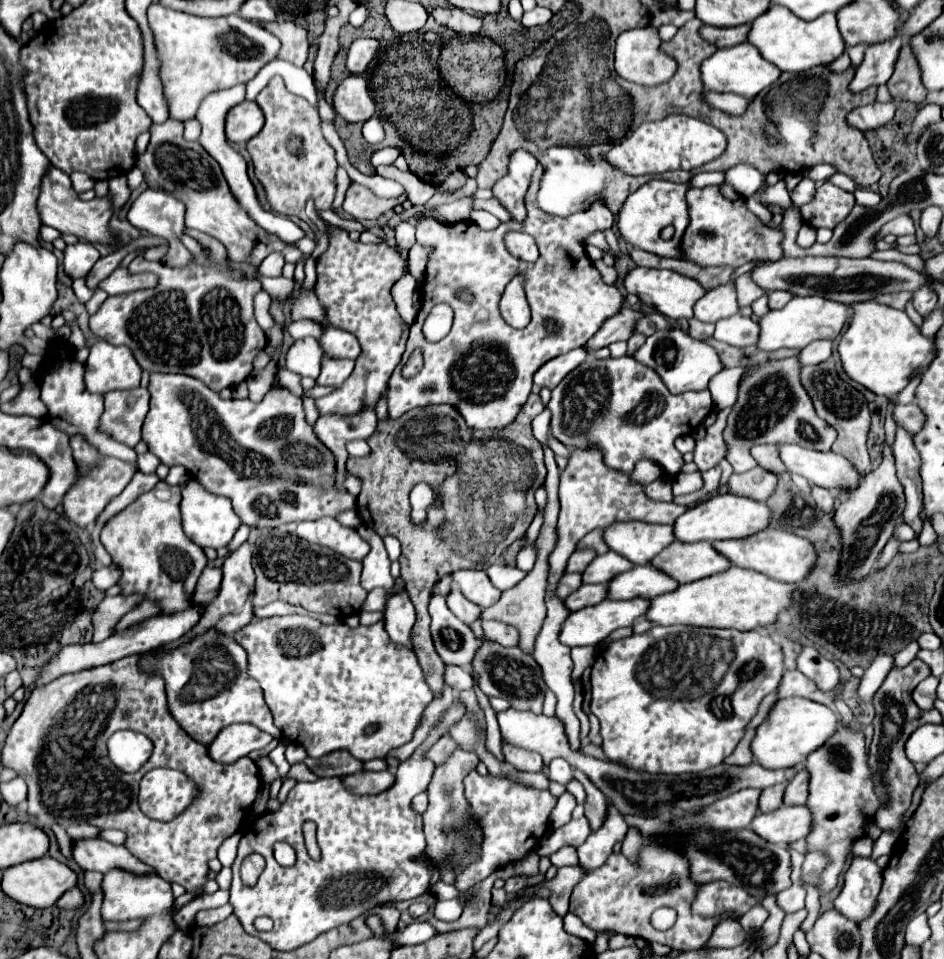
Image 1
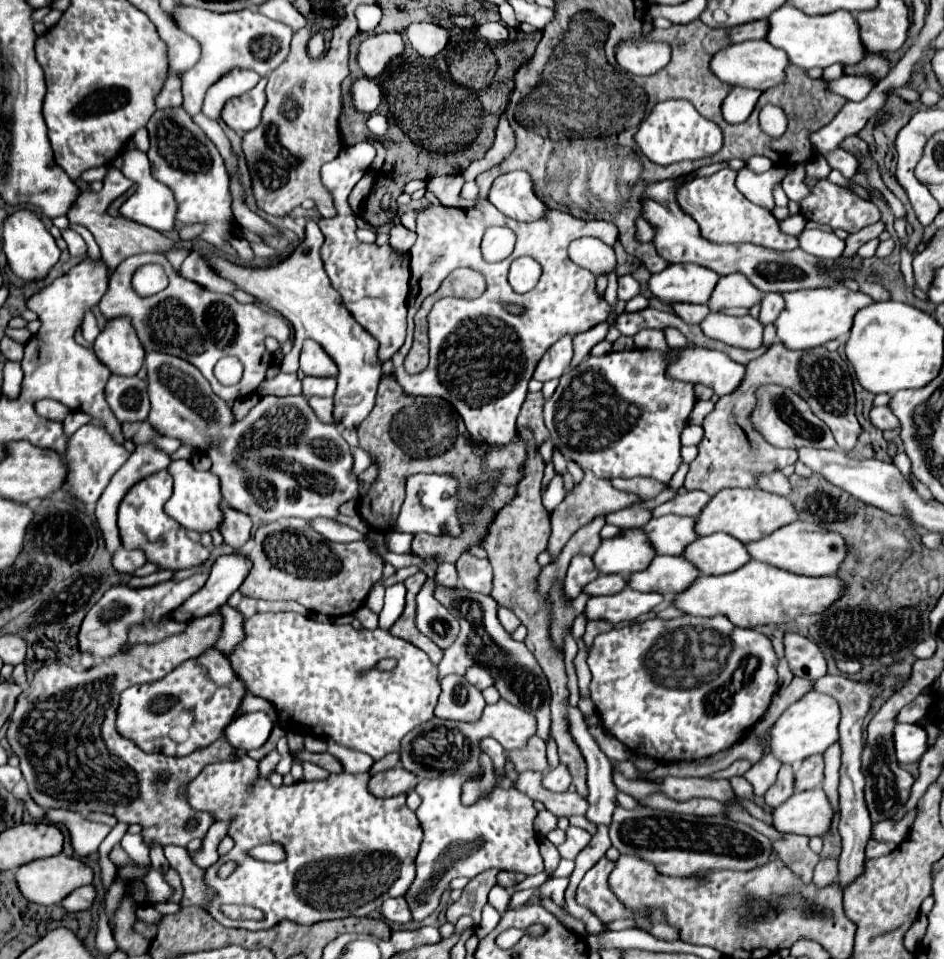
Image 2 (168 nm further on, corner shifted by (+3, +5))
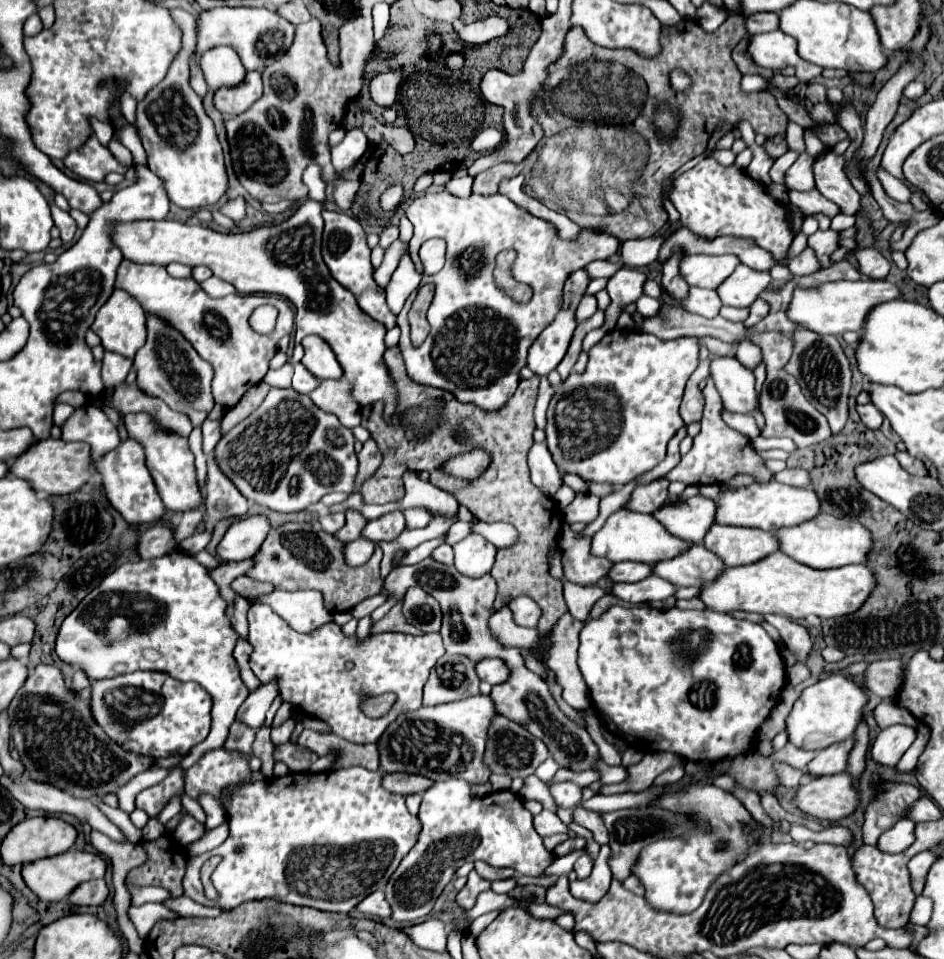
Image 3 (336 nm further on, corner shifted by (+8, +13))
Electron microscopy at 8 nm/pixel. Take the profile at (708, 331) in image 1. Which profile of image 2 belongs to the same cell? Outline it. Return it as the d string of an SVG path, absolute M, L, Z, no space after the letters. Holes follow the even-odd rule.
M673 303L673 311L687 323L701 323L701 319L709 315L707 305L693 305L693 303Z

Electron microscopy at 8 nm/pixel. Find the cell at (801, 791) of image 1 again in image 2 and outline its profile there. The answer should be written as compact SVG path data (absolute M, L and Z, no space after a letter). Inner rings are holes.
M813 755L805 759L795 771L795 791L807 791L821 787L823 781L823 755Z

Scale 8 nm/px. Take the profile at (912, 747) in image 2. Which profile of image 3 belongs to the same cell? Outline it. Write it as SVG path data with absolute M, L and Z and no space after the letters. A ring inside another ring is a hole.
M890 725L880 731L872 745L872 759L880 765L894 767L916 739L916 729L908 725Z

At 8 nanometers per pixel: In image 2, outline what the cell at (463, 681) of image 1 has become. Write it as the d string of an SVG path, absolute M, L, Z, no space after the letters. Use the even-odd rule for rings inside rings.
M471 667L467 671L467 681L473 683L481 691L487 689L487 687L491 687L491 685L495 685L493 683L493 675L489 675L489 671L485 671L483 667Z

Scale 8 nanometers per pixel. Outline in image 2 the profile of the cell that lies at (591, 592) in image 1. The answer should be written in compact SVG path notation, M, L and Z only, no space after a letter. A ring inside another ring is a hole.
M599 575L595 581L591 581L583 591L589 595L613 595L627 587L627 577L623 575Z

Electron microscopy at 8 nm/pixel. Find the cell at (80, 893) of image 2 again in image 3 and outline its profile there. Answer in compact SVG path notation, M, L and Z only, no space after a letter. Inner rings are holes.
M92 879L86 883L80 883L68 897L72 905L102 905L108 895L108 887L104 879Z

